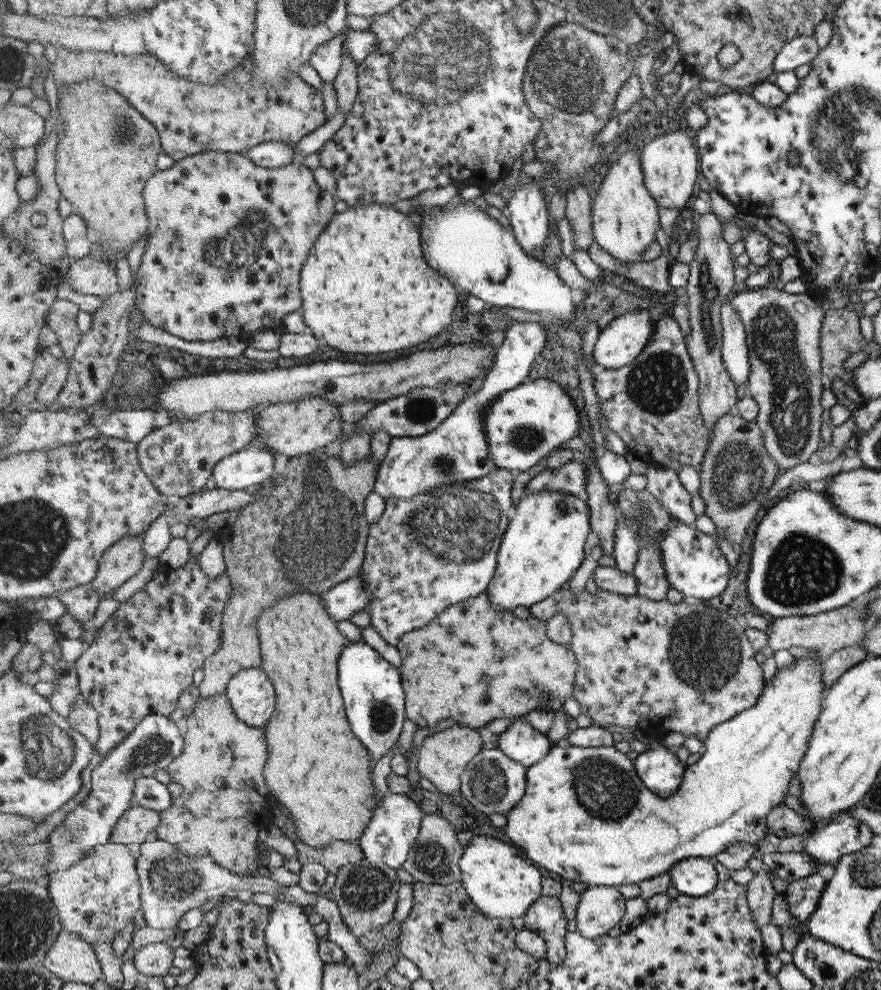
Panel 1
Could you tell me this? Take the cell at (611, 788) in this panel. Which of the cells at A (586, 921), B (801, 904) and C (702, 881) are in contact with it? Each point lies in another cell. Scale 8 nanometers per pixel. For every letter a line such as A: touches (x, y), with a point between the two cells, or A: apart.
A: touches (603, 885)
B: apart
C: touches (687, 858)

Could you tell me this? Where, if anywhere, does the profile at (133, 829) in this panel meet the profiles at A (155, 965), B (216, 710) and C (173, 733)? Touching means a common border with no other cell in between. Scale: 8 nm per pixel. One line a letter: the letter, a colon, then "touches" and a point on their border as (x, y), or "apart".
A: apart
B: touches (159, 823)
C: touches (119, 822)

